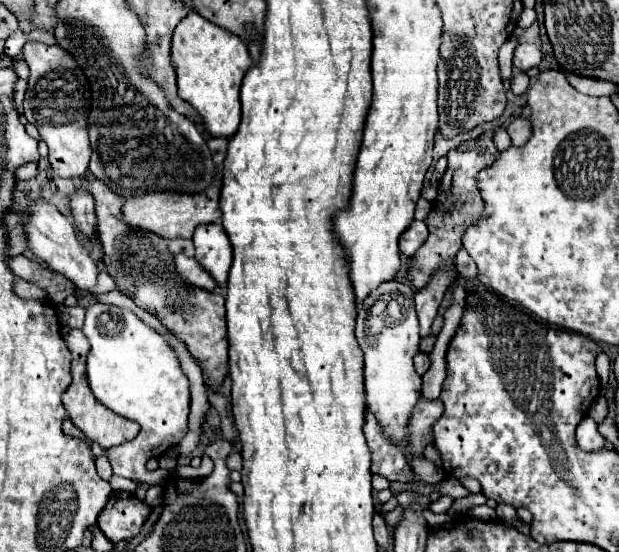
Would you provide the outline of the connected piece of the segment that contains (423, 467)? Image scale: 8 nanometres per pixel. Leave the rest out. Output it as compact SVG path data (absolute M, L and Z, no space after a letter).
M416 458L412 460L412 468L416 472L416 478L422 480L422 482L430 482L430 484L436 484L442 480L442 474L436 470L436 466L426 460L426 458Z

